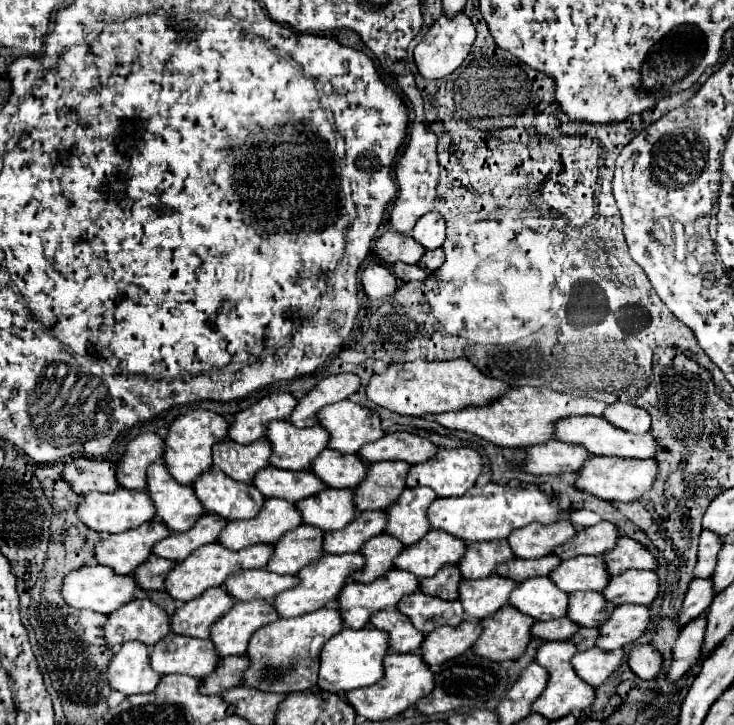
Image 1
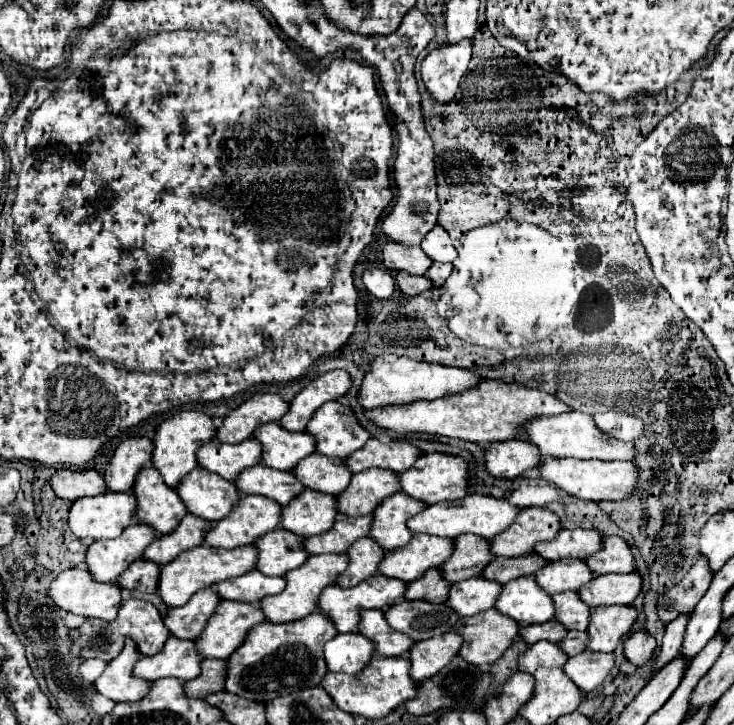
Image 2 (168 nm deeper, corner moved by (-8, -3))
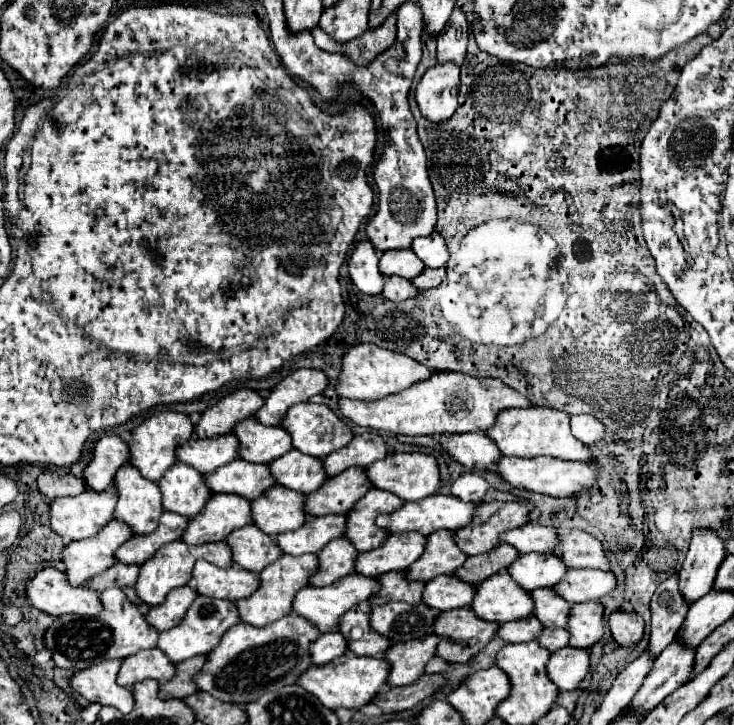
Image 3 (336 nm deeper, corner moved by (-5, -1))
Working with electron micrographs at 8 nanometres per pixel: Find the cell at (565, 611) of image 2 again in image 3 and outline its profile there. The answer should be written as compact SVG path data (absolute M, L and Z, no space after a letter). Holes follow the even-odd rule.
M535 589L531 591L531 597L535 601L533 615L543 623L543 627L549 627L549 629L567 627L571 603L561 599L561 595L557 595L555 589Z

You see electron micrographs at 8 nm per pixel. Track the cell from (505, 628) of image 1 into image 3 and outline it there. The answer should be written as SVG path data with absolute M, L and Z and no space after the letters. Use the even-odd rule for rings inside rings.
M469 609L445 611L437 617L435 633L449 637L437 647L437 655L449 663L467 663L471 661L487 643L497 635L499 625L496 622L477 619Z

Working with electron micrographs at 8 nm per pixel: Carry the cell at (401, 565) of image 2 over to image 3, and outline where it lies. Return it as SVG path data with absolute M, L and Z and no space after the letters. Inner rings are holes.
M391 533L381 547L357 557L355 571L369 577L379 577L389 571L407 571L423 555L425 543L427 537L417 533Z

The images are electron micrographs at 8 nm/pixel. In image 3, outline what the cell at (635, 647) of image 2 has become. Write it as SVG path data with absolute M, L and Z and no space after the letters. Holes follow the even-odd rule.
M617 611L609 617L609 629L613 639L621 645L621 647L633 647L641 641L643 637L643 617L637 615L635 611L627 613L627 611Z

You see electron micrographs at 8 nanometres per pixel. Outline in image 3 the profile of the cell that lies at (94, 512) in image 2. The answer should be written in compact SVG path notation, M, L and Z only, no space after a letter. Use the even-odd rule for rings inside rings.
M85 489L77 497L57 497L51 501L51 511L49 511L51 513L51 527L53 527L53 531L57 531L57 535L61 535L69 541L93 537L93 535L97 535L97 531L101 531L101 527L105 527L105 523L115 519L115 515L113 515L115 505L117 505L115 491L99 493L93 489Z

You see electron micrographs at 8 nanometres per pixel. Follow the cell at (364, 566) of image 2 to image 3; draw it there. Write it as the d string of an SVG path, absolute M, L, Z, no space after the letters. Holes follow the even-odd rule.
M347 537L329 541L319 553L319 569L309 579L315 587L333 585L337 579L355 571L355 559L359 551L353 549L353 543Z

